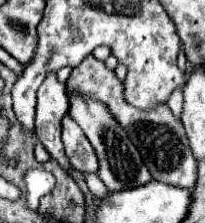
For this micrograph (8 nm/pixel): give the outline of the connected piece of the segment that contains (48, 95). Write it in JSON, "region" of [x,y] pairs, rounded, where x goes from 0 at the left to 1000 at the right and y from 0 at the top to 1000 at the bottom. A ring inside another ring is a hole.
{"region":[[[259,327],[220,345],[210,381],[180,408],[180,516],[171,516],[171,596],[239,695],[317,758],[317,776],[356,785],[356,749],[307,686],[298,641],[298,543],[337,507],[337,435],[317,417],[317,381],[278,363]]]}

